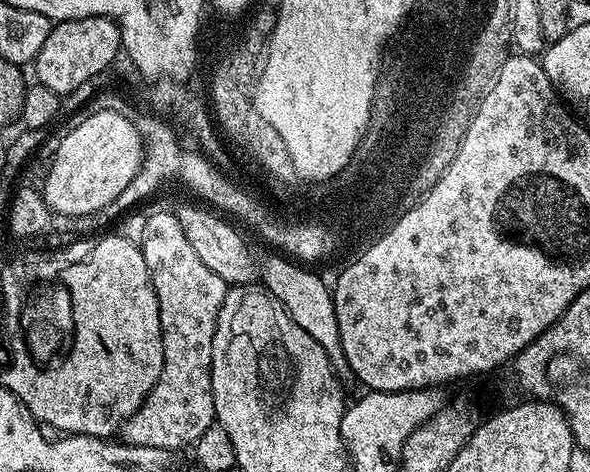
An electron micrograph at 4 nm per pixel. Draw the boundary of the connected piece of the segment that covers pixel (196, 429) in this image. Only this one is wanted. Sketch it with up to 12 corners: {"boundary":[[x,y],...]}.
{"boundary":[[174,212],[141,248],[163,366],[123,423],[128,445],[180,451],[216,424],[219,313],[195,313],[195,261]]}

